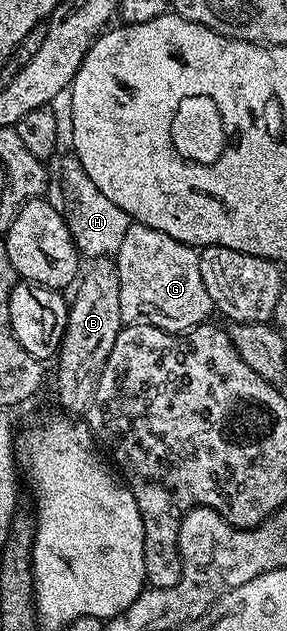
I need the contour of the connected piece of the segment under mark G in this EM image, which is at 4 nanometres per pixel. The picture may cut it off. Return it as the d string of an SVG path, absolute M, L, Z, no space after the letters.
M131 223L116 255L123 322L145 322L169 333L185 334L203 324L212 313L210 296L200 279L199 250L182 245L172 235L147 225Z

